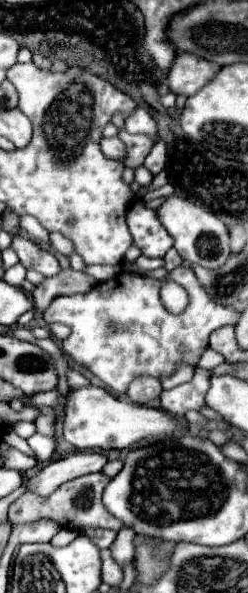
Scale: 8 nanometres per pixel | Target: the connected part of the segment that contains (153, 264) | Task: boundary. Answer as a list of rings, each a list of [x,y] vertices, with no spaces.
[[[140,255],[134,263],[142,273],[148,273],[148,271],[154,271],[158,267],[164,267],[164,259],[150,259],[150,257],[144,257],[144,255]]]

